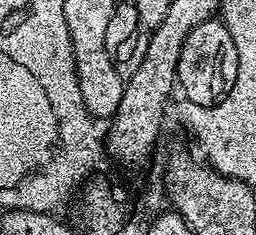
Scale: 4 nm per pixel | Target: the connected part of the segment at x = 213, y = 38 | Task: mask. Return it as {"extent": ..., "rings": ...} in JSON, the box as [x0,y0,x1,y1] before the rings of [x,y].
{"extent":[176,18,236,107],"rings":[[[213,18],[199,23],[198,26],[191,28],[183,40],[182,53],[179,54],[178,66],[176,67],[179,89],[183,90],[187,100],[194,104],[193,107],[210,107],[223,97],[223,94],[227,91],[227,85],[234,81],[236,61],[236,46],[234,46],[233,36],[226,25],[223,24],[223,21]]]}

